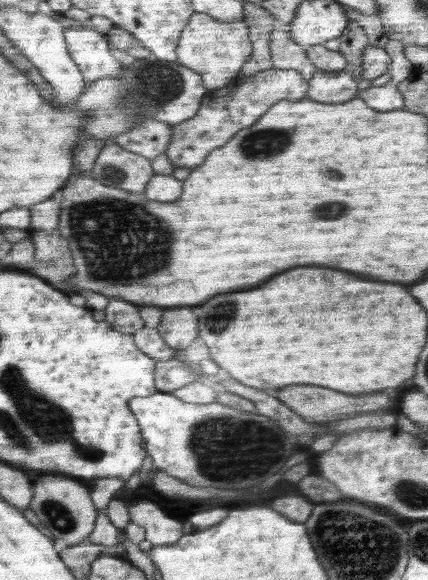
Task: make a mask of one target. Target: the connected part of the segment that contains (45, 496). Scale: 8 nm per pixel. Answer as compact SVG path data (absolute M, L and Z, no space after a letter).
M49 473L41 479L33 479L33 499L29 508L55 539L53 543L58 552L66 547L85 543L95 528L98 510L95 509L89 493L88 484L69 475Z

